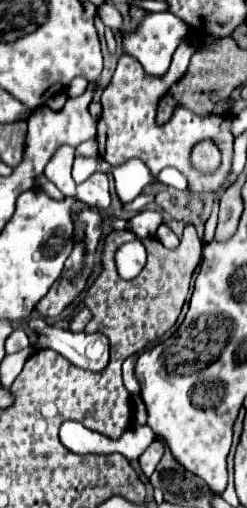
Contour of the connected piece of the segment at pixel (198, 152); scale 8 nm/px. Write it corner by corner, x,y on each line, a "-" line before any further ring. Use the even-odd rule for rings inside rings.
200,142
192,152
192,164
202,172
212,172
220,164
220,152
212,142

